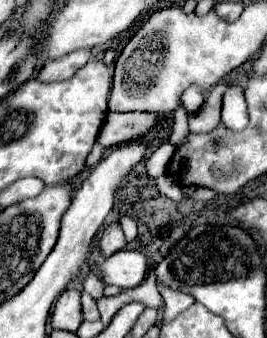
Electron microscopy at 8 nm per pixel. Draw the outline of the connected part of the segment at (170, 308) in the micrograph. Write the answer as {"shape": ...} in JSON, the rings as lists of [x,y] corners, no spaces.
{"shape":[[[158,286],[158,292],[164,300],[164,318],[172,320],[176,314],[184,312],[194,304],[194,298],[190,294],[184,294],[180,290],[172,290],[168,286]]]}

